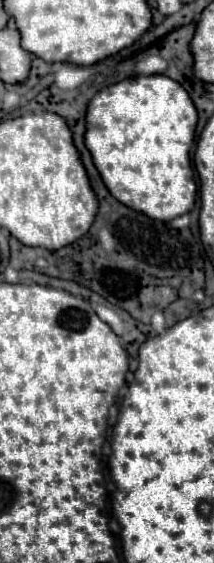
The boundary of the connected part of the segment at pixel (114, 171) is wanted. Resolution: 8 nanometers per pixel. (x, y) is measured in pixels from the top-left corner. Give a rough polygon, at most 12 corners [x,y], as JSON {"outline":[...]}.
{"outline":[[167,75],[103,87],[85,147],[157,221],[195,205],[197,111]]}

